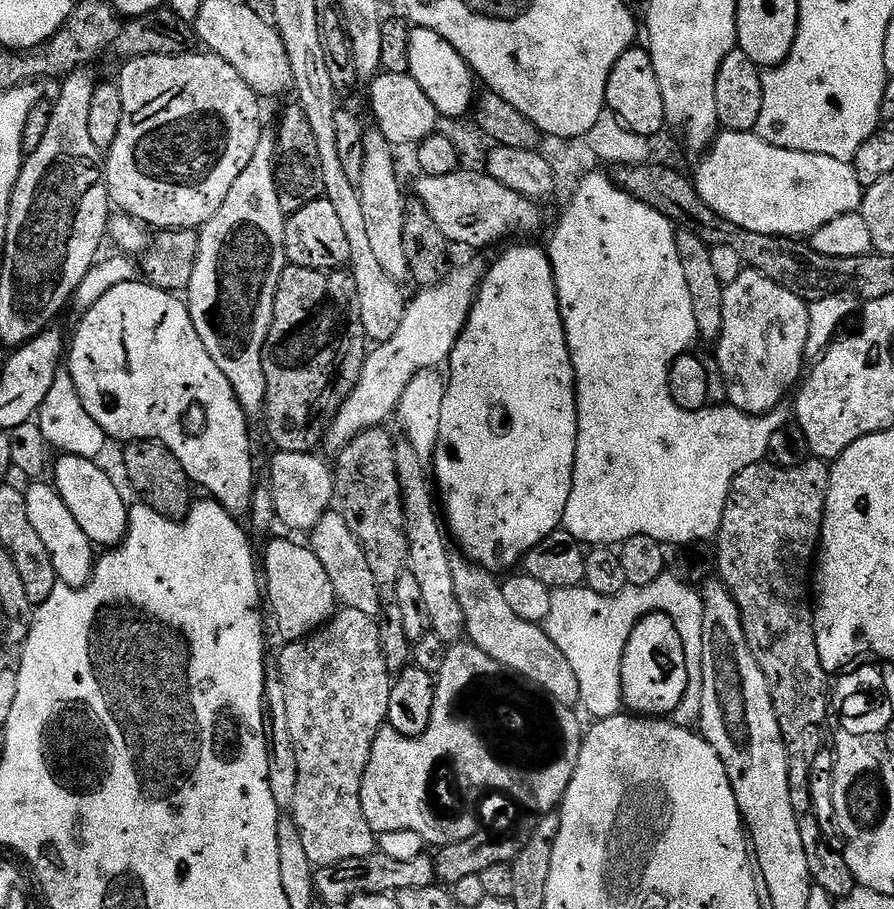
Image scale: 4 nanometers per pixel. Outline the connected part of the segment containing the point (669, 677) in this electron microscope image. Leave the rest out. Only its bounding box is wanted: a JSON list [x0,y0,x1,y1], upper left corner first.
[622,612,687,718]

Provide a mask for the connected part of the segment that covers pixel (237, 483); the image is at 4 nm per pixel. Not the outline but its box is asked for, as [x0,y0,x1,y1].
[66,278,258,518]

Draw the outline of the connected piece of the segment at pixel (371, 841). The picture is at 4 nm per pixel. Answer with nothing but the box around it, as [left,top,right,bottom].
[278,608,394,868]

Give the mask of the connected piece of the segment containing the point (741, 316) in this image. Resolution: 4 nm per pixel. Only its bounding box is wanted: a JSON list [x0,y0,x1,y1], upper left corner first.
[714,267,809,416]

